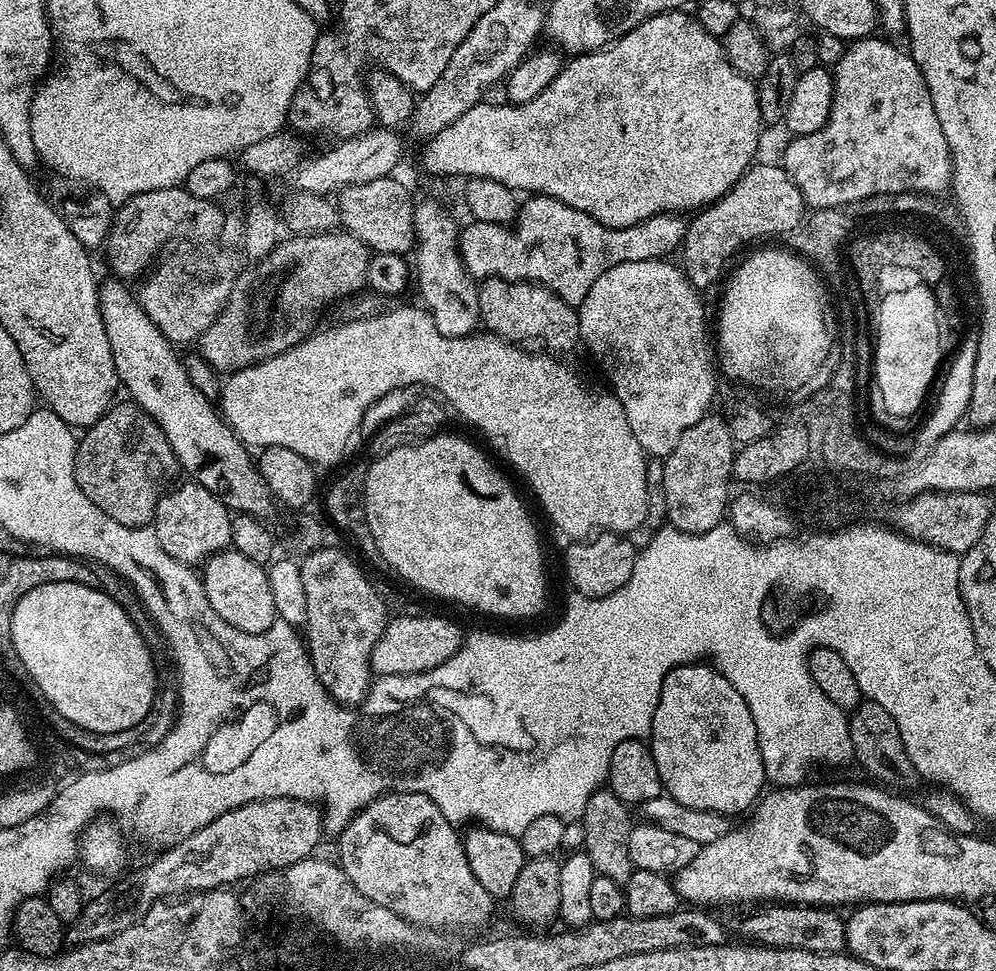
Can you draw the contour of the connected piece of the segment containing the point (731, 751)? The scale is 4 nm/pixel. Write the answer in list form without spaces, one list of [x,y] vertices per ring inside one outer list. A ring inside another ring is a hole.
[[[711,663],[680,664],[666,674],[654,710],[650,747],[663,791],[691,808],[721,814],[747,813],[757,803],[760,787],[765,787],[764,763],[756,741],[754,718],[750,718],[742,694],[738,694]]]

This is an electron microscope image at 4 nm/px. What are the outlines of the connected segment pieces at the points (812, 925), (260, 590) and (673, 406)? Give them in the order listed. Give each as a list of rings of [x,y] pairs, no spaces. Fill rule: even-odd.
[[[783,902],[765,908],[768,908],[765,912],[758,912],[740,924],[741,930],[749,936],[749,938],[747,937],[749,941],[765,948],[801,948],[802,950],[821,953],[845,951],[845,921],[839,920],[832,913],[835,911],[824,906],[805,906]]]
[[[225,550],[208,557],[202,568],[206,598],[217,614],[239,632],[253,636],[262,634],[277,620],[274,594],[270,590],[267,571],[261,565],[250,562],[235,550]]]
[[[667,259],[643,260],[642,262],[622,262],[615,264],[606,274],[590,286],[586,298],[578,305],[580,317],[580,340],[588,347],[590,355],[596,359],[598,367],[604,371],[604,376],[609,380],[611,391],[618,398],[622,410],[626,410],[626,422],[630,422],[630,430],[634,438],[644,447],[645,453],[652,458],[663,458],[669,456],[682,434],[690,430],[709,411],[712,404],[712,395],[716,392],[716,376],[712,373],[712,356],[708,353],[708,336],[704,333],[704,308],[700,305],[701,293],[693,288],[691,282],[679,267],[667,264]]]

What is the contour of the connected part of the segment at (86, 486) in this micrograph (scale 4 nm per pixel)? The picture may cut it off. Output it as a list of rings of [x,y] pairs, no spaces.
[[[113,403],[104,413],[103,418],[79,437],[74,470],[78,486],[94,506],[104,511],[110,518],[114,518],[114,521],[125,524],[126,527],[143,528],[153,523],[158,502],[173,483],[172,475],[178,472],[178,465],[166,434],[156,425],[155,420],[139,404],[127,403]]]

